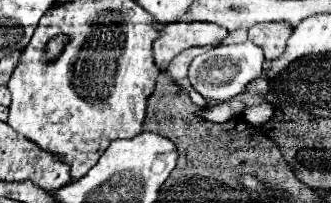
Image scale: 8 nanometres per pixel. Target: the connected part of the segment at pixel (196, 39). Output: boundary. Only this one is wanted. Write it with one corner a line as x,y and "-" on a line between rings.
167,23
153,41
155,65
167,71
171,59
195,45
213,45
227,37
225,29
211,23

